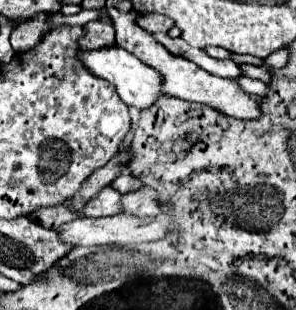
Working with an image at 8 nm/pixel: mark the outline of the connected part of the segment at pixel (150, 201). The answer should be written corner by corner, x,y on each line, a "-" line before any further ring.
137,189
131,193
125,193
121,197
123,211
133,213
133,215
157,215
157,193
151,189

